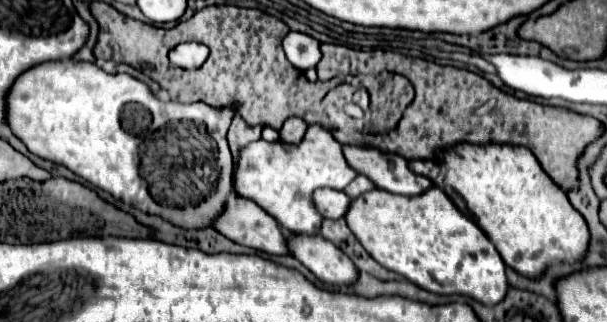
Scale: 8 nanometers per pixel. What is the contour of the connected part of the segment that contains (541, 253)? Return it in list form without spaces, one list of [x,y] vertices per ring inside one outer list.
[[[451,146],[451,150],[443,150],[443,158],[439,158],[439,162],[415,160],[409,162],[409,168],[445,190],[451,202],[487,234],[503,262],[523,276],[535,278],[547,266],[581,260],[587,252],[589,230],[583,216],[579,216],[571,202],[567,202],[567,194],[563,194],[547,174],[543,174],[543,168],[531,150],[523,146]]]

